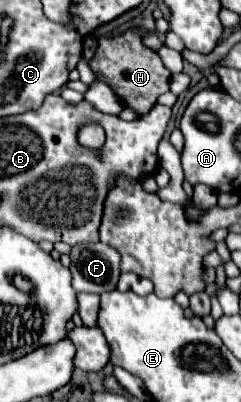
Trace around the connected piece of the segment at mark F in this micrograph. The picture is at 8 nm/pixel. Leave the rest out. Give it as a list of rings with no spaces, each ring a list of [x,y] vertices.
[[[82,242],[70,252],[72,288],[102,294],[116,288],[120,278],[120,252],[104,242]]]

